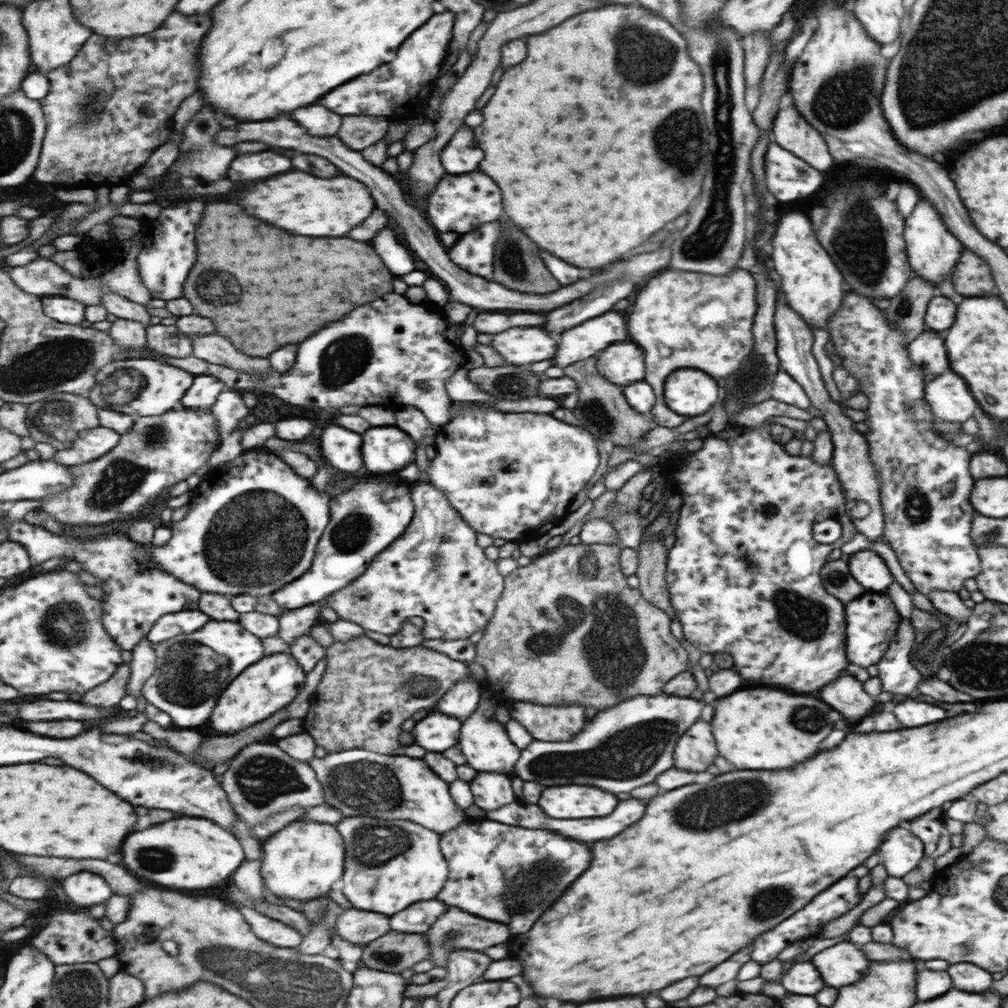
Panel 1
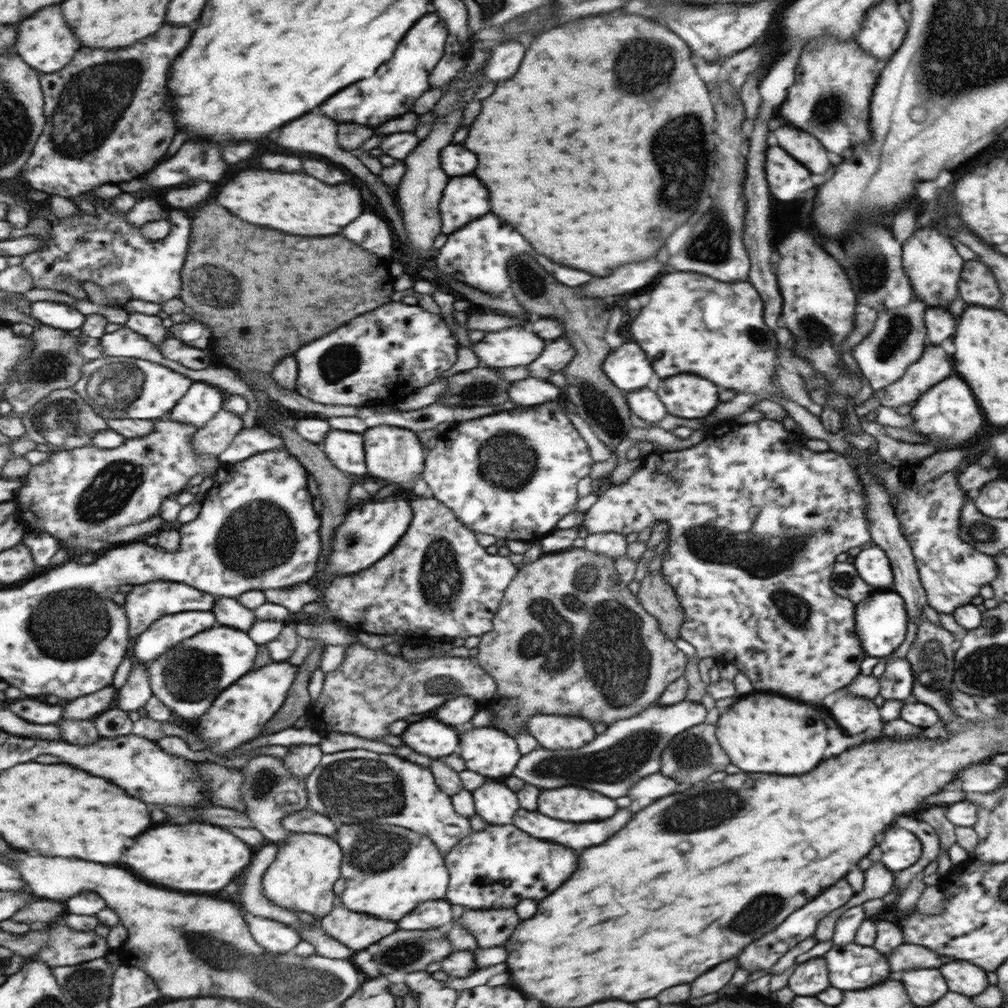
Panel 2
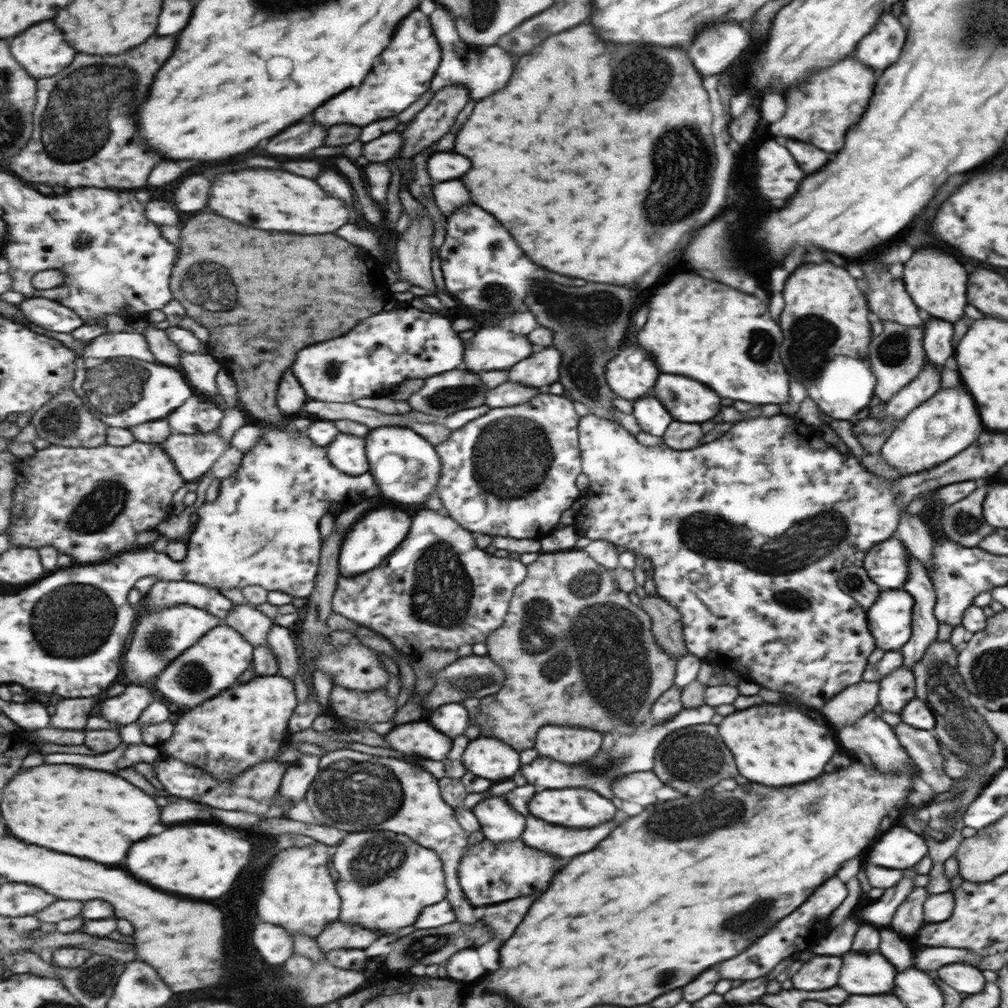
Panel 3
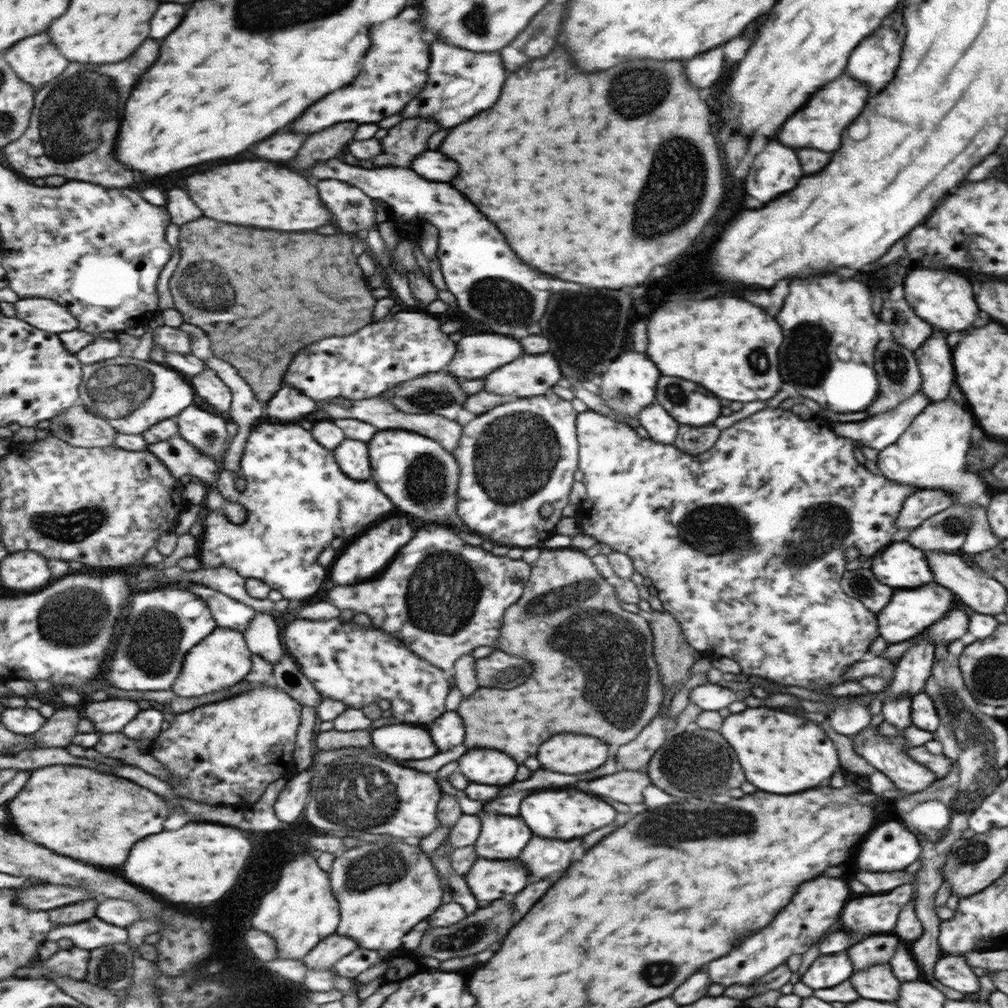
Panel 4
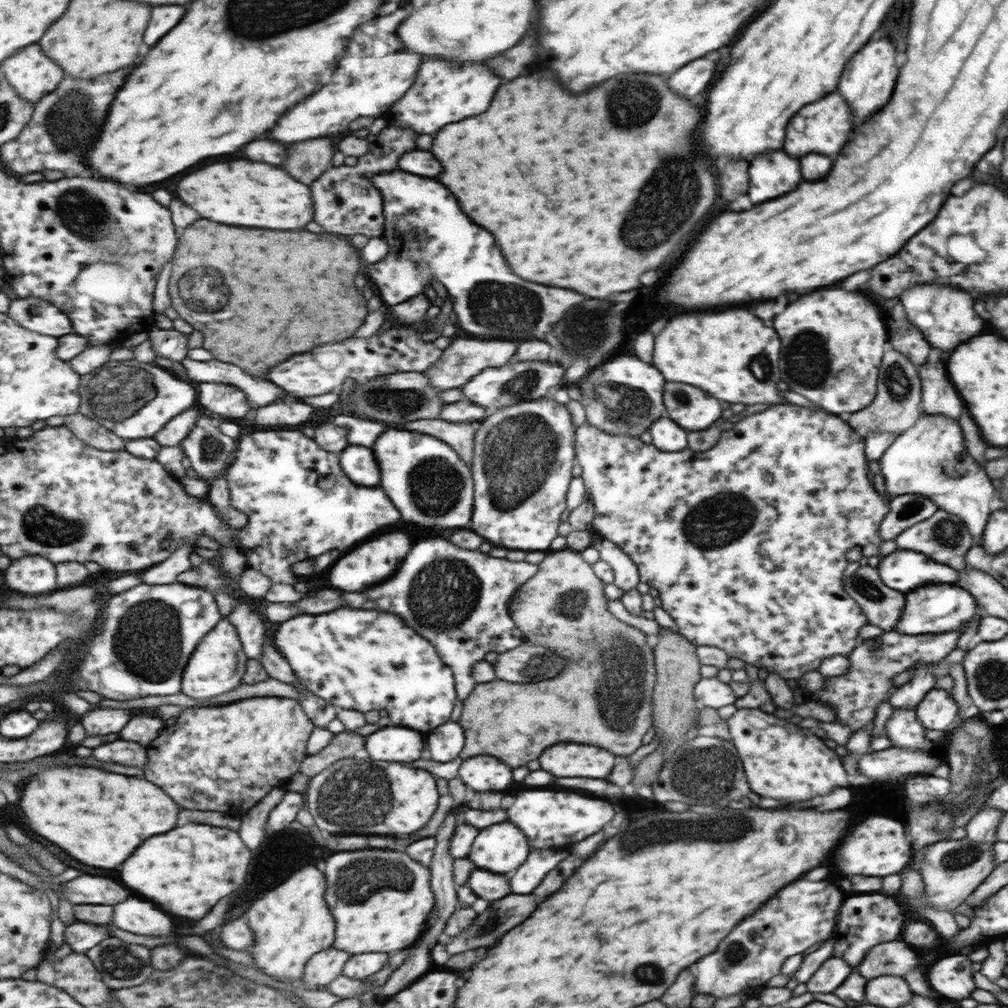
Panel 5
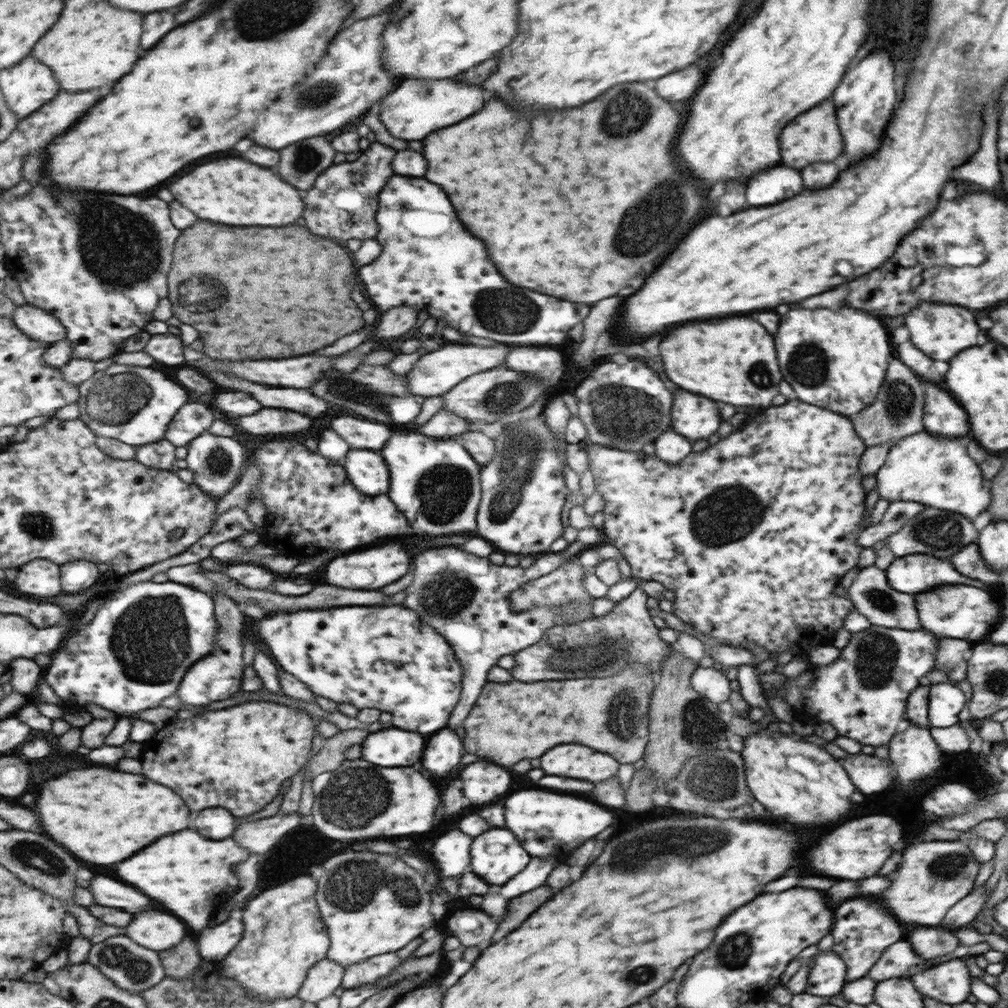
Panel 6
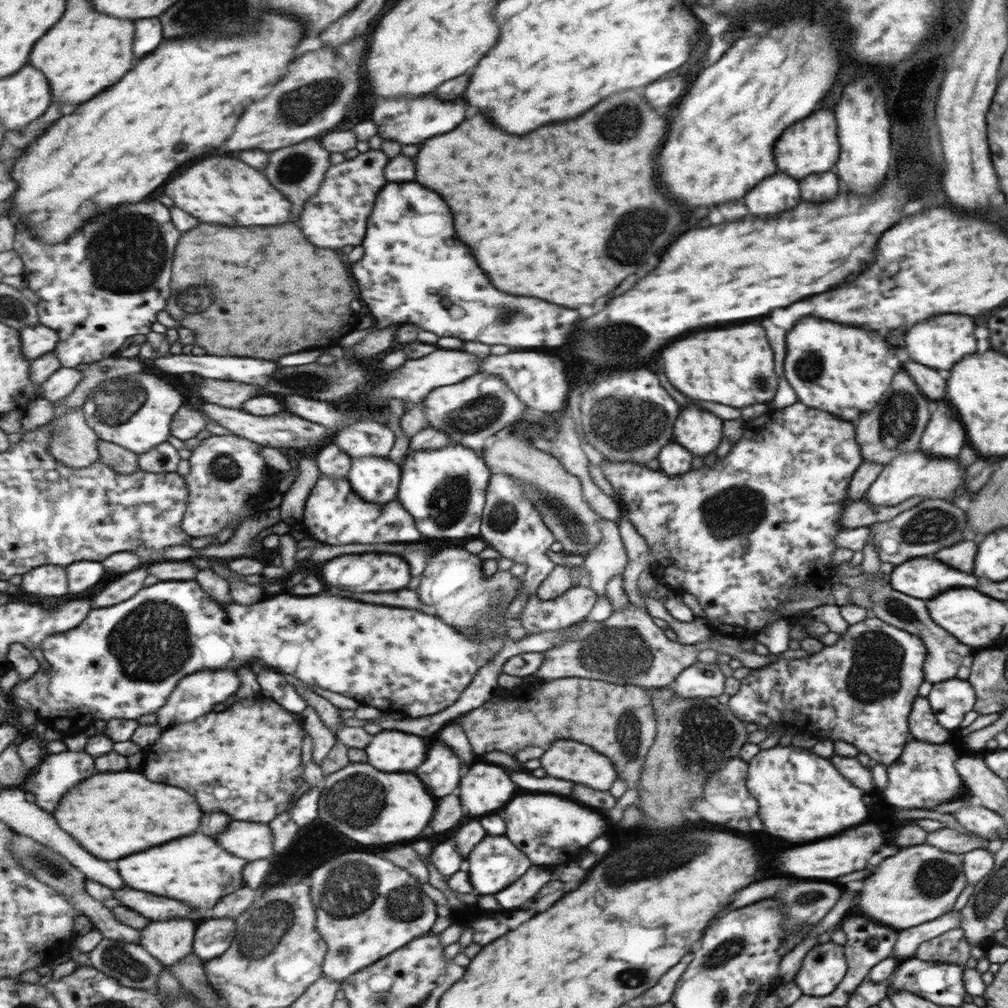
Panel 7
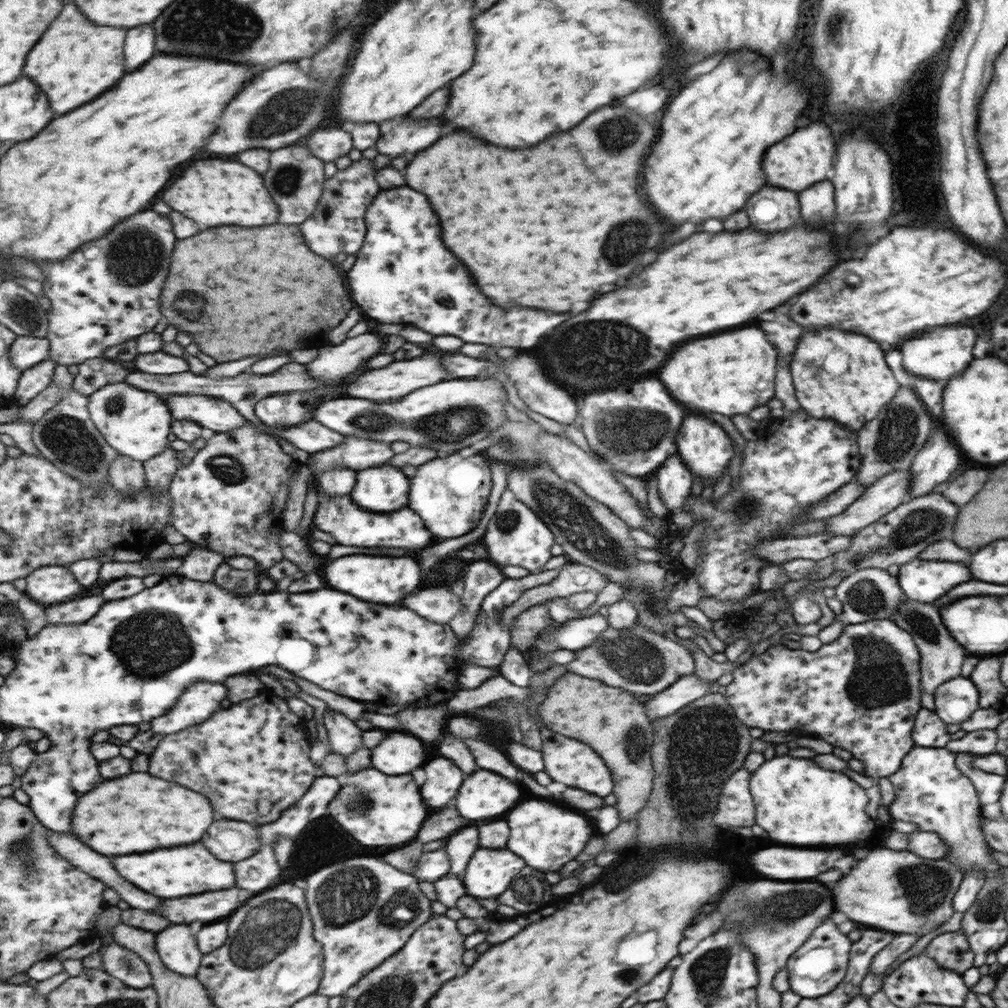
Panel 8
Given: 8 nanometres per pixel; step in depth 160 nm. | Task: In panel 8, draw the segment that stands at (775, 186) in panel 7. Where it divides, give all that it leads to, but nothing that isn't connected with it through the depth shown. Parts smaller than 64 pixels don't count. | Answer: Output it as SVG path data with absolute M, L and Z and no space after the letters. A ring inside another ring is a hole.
M775 186L759 188L759 192L747 200L745 212L751 226L763 232L779 232L801 220L795 192Z

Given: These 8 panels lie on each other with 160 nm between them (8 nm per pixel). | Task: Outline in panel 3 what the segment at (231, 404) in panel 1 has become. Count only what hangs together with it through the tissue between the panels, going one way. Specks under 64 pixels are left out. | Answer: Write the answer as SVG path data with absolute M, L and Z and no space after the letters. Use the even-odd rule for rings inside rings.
M219 429L205 434L183 434L174 432L169 435L169 438L165 440L162 445L172 456L179 473L185 478L186 482L198 482L205 477L206 474L211 471L217 459L220 459L229 447Z

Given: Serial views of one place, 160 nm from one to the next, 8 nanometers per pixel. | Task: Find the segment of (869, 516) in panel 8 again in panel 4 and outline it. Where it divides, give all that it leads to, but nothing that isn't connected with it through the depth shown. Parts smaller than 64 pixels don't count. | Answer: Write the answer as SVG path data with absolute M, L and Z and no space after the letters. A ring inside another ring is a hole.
M947 398L940 401L928 402L925 408L913 417L908 427L897 437L893 444L879 450L876 456L876 466L883 477L897 484L905 484L917 490L941 490L951 494L951 505L967 506L972 518L972 526L966 534L965 543L961 551L970 556L992 550L1002 542L990 531L989 521L986 519L987 504L990 503L986 484L979 482L975 474L965 470L965 456L969 438L973 432L971 414L953 400ZM973 504L973 506L969 506ZM977 504L977 506L975 506ZM975 522L975 524L973 524Z

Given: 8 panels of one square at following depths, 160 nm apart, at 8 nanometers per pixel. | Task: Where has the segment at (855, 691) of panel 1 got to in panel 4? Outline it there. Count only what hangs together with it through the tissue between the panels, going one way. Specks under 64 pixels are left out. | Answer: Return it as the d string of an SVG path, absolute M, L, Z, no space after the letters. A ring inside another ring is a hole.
M867 725L850 738L855 754L863 758L867 764L871 764L875 770L883 772L896 788L901 788L907 793L914 793L925 790L929 784L933 785L936 776L923 765L907 758L907 754L893 741L893 737L880 735L876 726Z

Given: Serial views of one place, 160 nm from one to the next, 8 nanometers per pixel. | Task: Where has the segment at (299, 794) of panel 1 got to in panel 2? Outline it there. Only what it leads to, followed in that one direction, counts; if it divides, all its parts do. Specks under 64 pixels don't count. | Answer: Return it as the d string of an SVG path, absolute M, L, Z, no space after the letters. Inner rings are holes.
M257 756L241 768L244 781L241 785L244 812L250 818L254 828L267 840L278 843L289 836L282 825L283 819L293 813L309 808L310 798L306 781L296 777L285 764L284 759L275 756Z

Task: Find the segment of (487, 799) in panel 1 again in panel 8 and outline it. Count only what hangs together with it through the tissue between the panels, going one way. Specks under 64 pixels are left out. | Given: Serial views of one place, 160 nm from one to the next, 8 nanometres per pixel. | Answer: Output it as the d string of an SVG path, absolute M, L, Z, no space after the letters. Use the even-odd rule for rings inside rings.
M479 848L467 868L465 886L477 898L501 896L525 866L525 860L507 848Z

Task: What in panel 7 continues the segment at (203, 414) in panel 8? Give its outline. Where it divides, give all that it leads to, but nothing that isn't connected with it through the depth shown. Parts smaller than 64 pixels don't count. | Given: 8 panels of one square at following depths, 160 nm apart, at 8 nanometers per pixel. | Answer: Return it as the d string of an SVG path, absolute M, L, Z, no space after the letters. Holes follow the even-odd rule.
M203 404L200 410L212 425L224 427L235 435L243 436L253 442L273 448L303 449L307 446L315 446L323 440L323 436L329 436L329 430L321 424L301 418L287 410L273 416L255 416L245 409L225 408L220 404Z

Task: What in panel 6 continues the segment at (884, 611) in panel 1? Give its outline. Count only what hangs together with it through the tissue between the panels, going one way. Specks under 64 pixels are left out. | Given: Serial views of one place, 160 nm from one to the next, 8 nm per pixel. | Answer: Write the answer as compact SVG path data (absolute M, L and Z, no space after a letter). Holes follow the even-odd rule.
M947 584L947 588L935 588L935 592L915 594L915 604L919 604L918 621L926 632L975 643L985 641L985 636L993 630L993 624L999 618L997 602L987 592L971 586Z

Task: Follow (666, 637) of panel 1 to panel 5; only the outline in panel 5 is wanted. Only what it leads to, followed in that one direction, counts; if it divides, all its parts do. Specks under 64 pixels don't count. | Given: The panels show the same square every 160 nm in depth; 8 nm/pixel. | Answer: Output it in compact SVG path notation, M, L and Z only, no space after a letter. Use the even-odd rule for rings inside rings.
M565 548L545 553L538 563L538 571L531 580L527 579L512 599L510 613L526 642L548 648L569 663L557 676L545 682L517 684L495 678L479 683L464 700L459 718L467 736L467 746L461 756L463 760L479 754L491 754L499 760L507 760L513 768L519 768L529 760L535 760L543 748L555 742L599 744L599 748L607 748L609 752L624 757L642 746L641 738L652 720L651 701L657 679L654 656L641 629L609 616L603 586L602 580L594 575L593 566L587 564L579 552Z

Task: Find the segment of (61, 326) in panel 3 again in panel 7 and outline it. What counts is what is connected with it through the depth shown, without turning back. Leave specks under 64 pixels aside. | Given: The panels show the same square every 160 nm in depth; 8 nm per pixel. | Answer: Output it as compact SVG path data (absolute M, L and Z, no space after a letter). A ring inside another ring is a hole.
M43 323L23 327L20 332L22 348L31 362L44 354L53 352L58 347L59 333Z

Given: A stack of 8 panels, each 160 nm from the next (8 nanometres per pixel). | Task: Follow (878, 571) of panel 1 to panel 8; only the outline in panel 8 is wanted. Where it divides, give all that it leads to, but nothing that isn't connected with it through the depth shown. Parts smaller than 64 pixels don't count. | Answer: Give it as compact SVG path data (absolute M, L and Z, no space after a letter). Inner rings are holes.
M911 560L911 564L898 568L895 577L903 594L917 602L933 602L953 586L971 580L969 570L963 564L929 560Z

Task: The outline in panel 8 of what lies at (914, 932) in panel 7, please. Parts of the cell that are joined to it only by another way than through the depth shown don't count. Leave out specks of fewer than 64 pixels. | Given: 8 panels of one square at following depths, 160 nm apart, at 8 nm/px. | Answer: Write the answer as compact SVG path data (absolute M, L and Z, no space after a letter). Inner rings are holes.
M895 934L889 944L879 950L869 963L869 974L884 974L885 970L895 960L905 957L923 942L923 939L914 934Z

